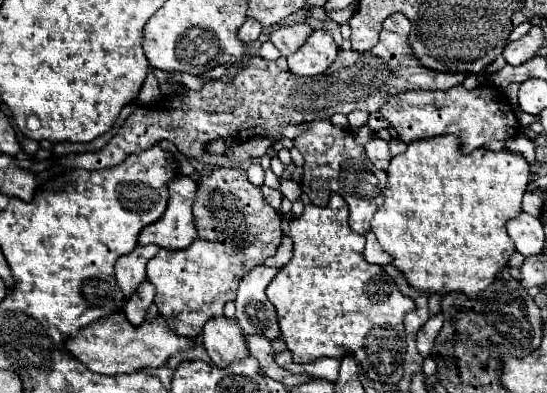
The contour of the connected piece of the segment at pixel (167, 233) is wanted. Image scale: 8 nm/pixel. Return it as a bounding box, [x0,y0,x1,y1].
[137,175,197,251]

